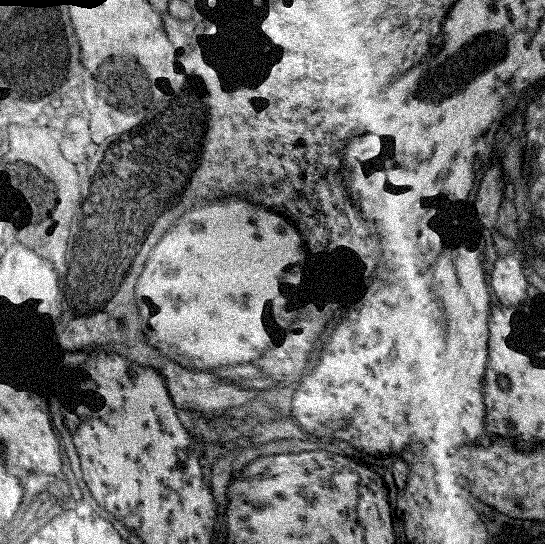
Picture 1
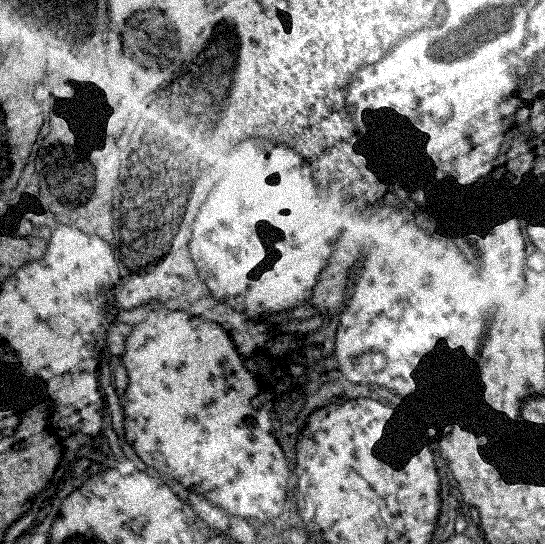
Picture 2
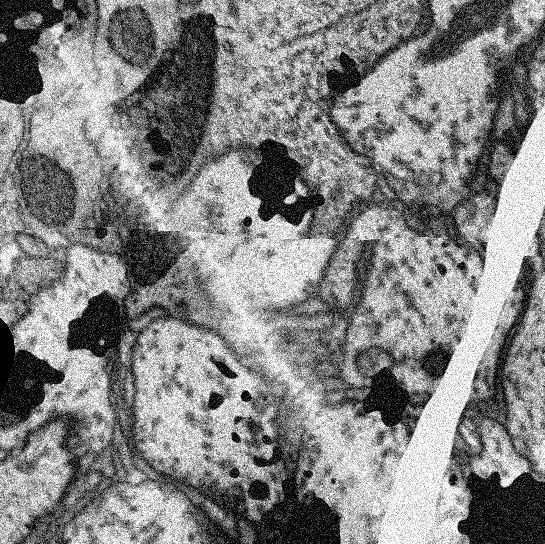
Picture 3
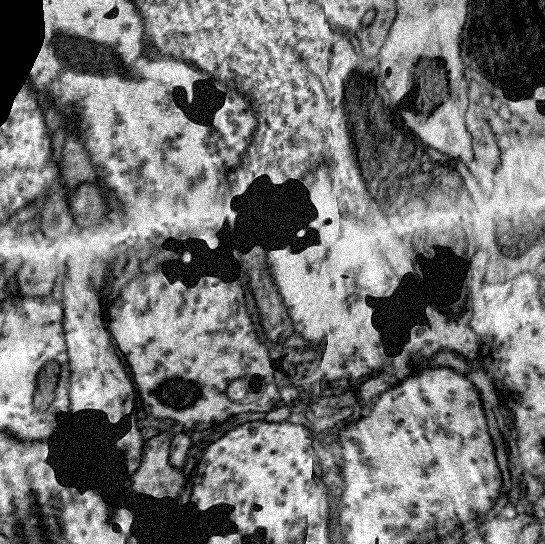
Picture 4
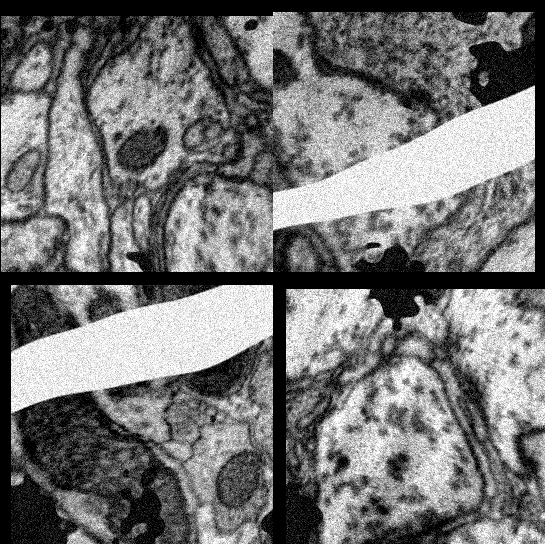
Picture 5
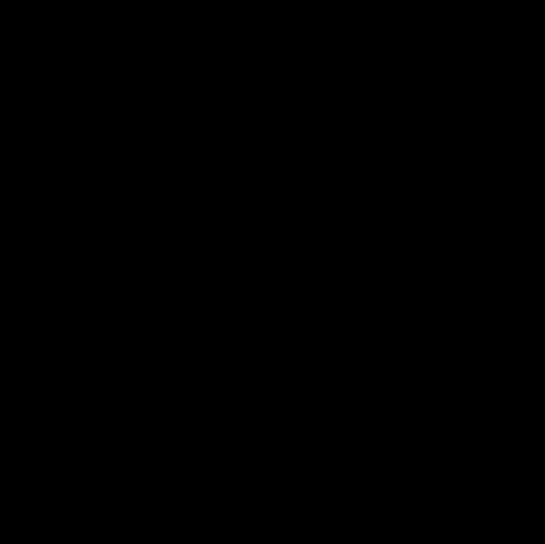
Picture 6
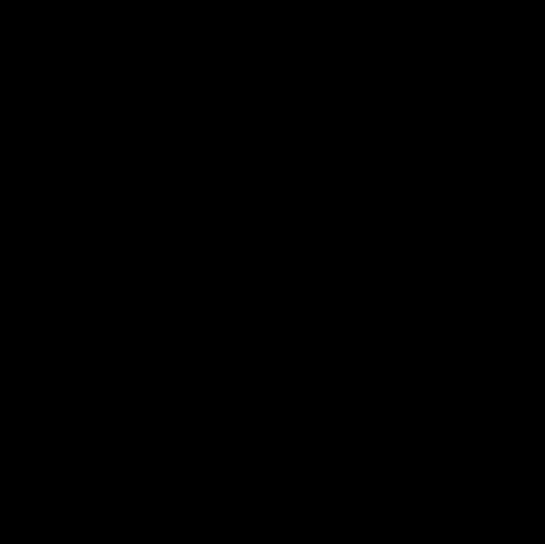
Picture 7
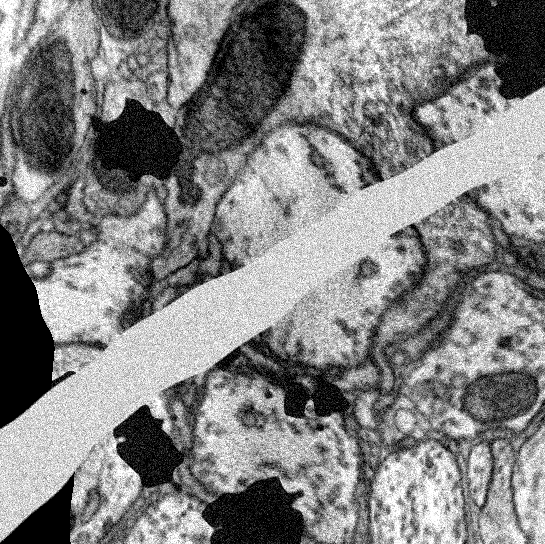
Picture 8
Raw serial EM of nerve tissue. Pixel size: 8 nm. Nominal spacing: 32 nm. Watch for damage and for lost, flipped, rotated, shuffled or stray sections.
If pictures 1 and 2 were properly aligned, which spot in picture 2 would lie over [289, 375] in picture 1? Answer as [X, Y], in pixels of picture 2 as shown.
[330, 311]

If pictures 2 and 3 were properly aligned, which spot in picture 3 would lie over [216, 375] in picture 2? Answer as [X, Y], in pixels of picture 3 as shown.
[211, 374]

